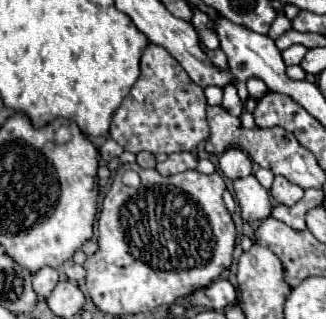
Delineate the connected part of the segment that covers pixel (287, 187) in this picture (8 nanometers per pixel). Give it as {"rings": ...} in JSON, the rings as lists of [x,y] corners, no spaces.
{"rings":[[[284,176],[274,178],[274,184],[272,184],[270,192],[272,192],[274,200],[280,202],[280,204],[296,204],[304,196],[304,190],[296,184],[292,184],[290,180],[286,180]]]}

